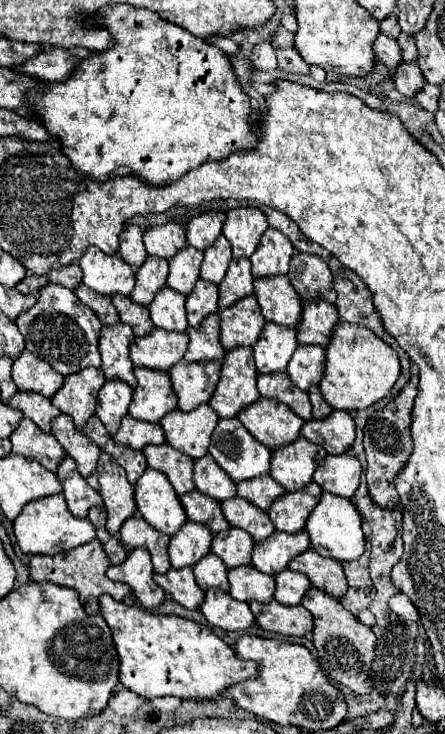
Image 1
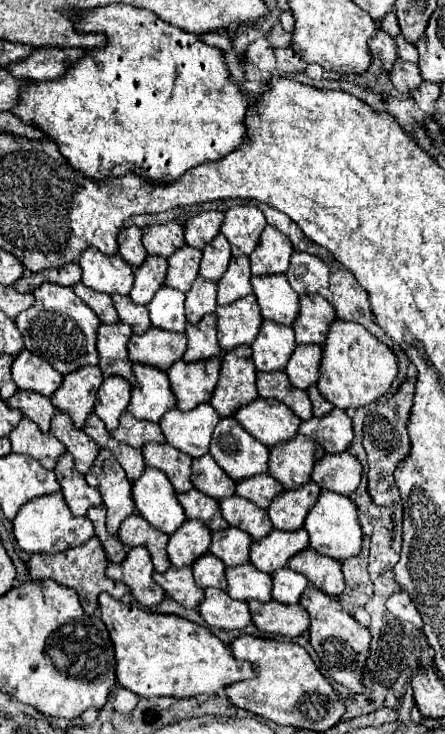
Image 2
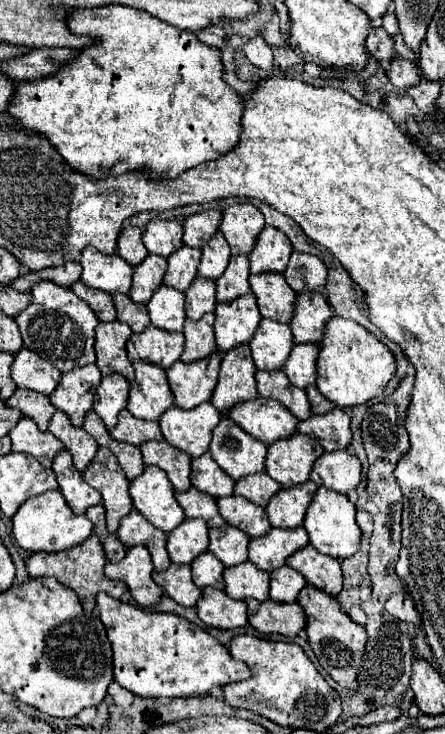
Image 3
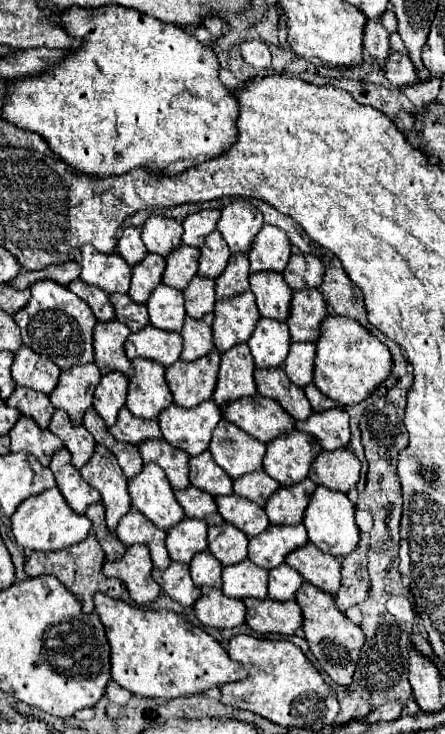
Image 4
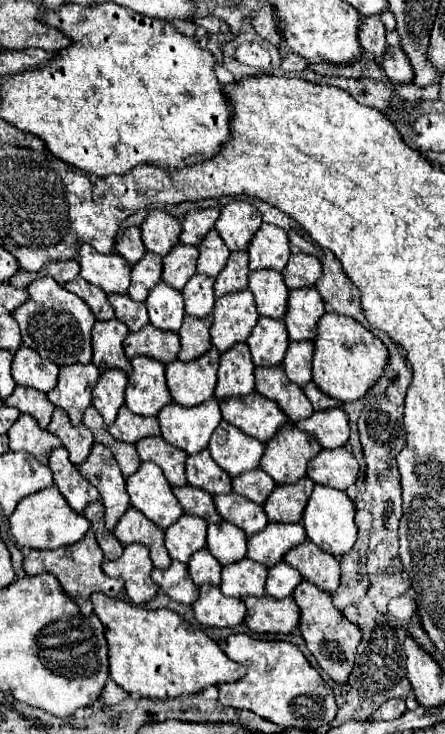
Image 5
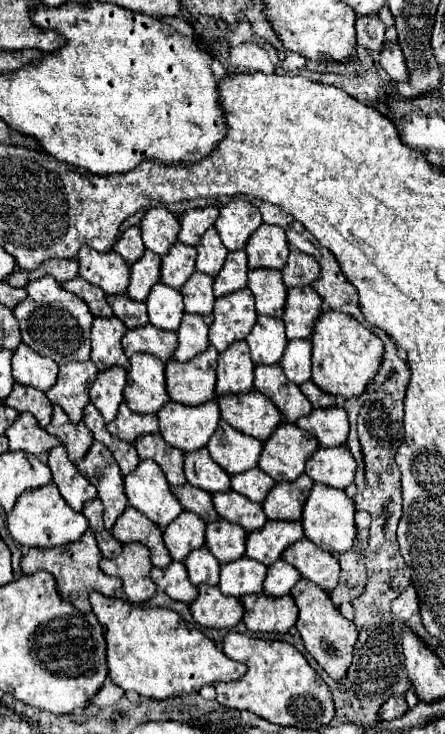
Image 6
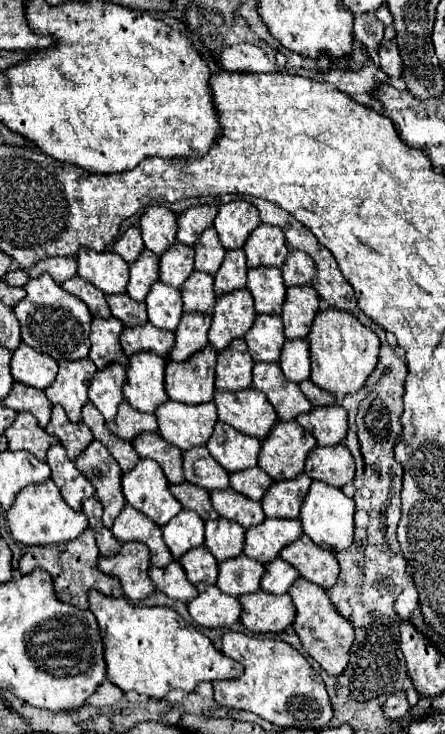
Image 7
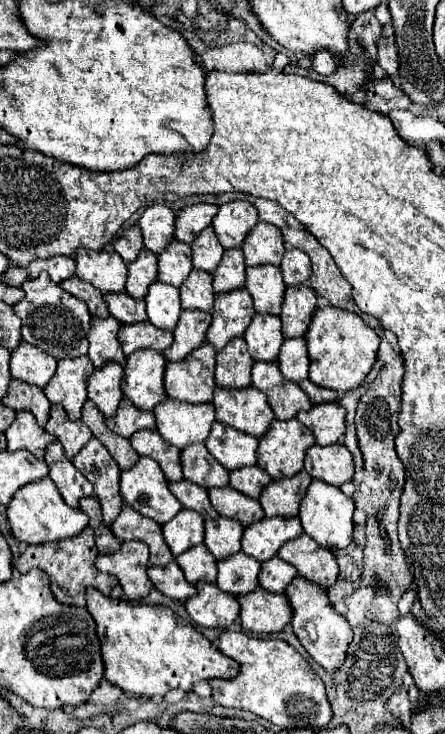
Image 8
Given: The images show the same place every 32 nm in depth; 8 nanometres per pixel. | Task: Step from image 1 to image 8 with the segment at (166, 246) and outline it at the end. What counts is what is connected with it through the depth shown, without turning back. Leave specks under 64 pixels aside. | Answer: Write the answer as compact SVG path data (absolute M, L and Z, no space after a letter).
M164 204L148 206L138 220L138 226L142 228L142 236L144 236L144 246L154 254L164 252L164 248L174 238L174 230L176 230L174 222L176 222L174 212Z

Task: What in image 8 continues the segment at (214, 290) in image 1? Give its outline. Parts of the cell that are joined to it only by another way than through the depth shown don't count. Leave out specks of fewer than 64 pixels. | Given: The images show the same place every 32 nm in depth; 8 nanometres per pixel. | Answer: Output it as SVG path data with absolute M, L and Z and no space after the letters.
M192 270L186 282L180 286L180 296L182 296L184 310L212 312L212 306L214 306L212 274L202 270Z

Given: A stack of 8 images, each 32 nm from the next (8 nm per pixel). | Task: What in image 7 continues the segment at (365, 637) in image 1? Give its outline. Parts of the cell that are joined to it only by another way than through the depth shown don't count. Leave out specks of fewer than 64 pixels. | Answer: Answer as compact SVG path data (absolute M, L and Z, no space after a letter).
M298 578L292 588L288 590L288 594L294 600L296 606L296 620L294 620L294 630L302 640L304 650L332 676L340 676L340 672L344 672L344 668L348 666L350 660L350 648L354 642L354 628L352 624L338 614L338 610L334 608L334 604L330 602L326 590L322 590L320 586Z

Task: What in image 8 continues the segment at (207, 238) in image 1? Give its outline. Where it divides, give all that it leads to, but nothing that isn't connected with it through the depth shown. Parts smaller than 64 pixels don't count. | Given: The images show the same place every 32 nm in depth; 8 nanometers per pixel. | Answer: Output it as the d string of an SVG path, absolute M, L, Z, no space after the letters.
M194 204L186 206L178 216L176 216L176 240L184 244L192 244L196 240L198 232L208 228L212 224L212 218L216 216L218 206L214 204Z

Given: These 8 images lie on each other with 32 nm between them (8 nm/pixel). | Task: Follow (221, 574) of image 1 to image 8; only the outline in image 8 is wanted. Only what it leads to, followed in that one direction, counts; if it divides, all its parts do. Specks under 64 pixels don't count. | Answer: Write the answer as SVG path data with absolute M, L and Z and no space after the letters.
M204 544L190 548L188 552L180 554L176 558L178 566L184 570L184 576L190 584L196 584L198 580L206 580L210 584L216 582L216 558L208 552Z

